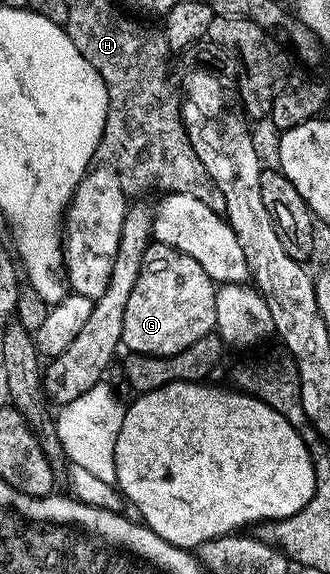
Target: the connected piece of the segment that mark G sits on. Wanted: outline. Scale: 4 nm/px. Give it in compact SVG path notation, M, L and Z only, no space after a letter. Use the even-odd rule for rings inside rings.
M164 243L148 247L137 285L125 305L122 346L136 355L176 355L212 334L217 284L193 257Z

